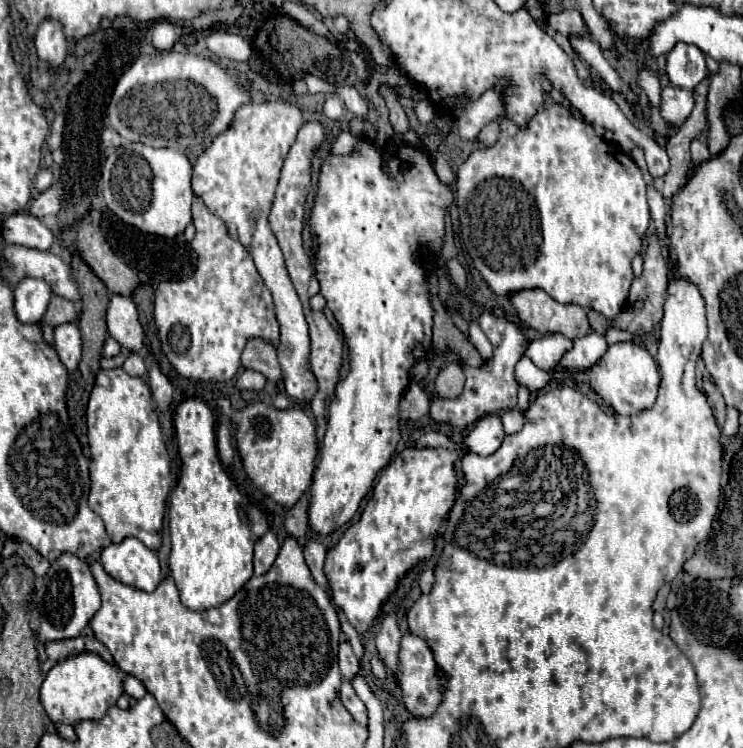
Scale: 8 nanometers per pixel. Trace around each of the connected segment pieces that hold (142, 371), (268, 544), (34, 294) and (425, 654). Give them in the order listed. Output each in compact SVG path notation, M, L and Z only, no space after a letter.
M129 354L129 358L127 358L125 364L123 364L123 370L125 370L127 374L139 376L139 378L145 378L145 374L147 374L145 362L143 362L141 356L137 356L137 354Z
M267 532L265 536L261 536L257 542L255 542L255 576L261 576L265 574L275 558L279 554L279 542L277 542L277 537L273 532Z
M23 278L15 288L15 312L21 322L41 322L53 298L51 286L39 278Z
M407 632L401 638L401 650L399 650L399 670L397 670L397 686L401 688L401 702L407 708L407 714L413 718L429 718L439 708L439 702L443 700L443 690L447 686L447 674L441 670L441 666L435 662L433 652L429 644Z

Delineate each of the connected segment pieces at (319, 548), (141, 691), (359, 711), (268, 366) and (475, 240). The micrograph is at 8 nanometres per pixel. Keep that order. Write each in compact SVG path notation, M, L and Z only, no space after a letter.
M309 538L307 544L305 544L305 562L313 574L313 580L327 592L327 596L331 596L331 584L329 584L329 578L323 570L325 566L325 548L321 542L317 542L315 538Z
M127 676L123 686L125 686L125 694L129 694L131 698L137 698L139 700L139 698L143 698L147 694L143 682L139 682L135 676Z
M345 680L345 682L341 684L339 696L341 696L343 706L349 710L349 714L353 716L355 722L367 722L367 710L365 710L365 706L363 706L363 702L359 700L359 696L355 694L355 690L353 690L353 686L351 686L349 680Z
M251 338L241 354L241 366L261 372L271 382L281 382L281 366L275 356L275 348L259 338Z
M551 104L543 110L539 110L531 118L527 128L519 128L509 118L503 118L499 128L501 128L501 132L499 132L497 142L493 146L483 146L483 148L473 150L469 154L469 158L459 166L459 170L455 174L455 182L453 182L455 204L459 210L461 238L465 242L465 250L471 256L473 266L477 268L481 278L489 284L489 288L497 296L511 296L511 294L515 294L515 290L539 288L539 290L547 290L547 294L551 294L551 298L555 298L561 304L571 302L571 304L579 304L581 308L587 306L607 318L613 318L619 314L623 304L627 301L629 286L633 282L631 260L641 252L643 236L649 226L649 206L647 206L647 198L645 198L645 180L641 176L641 170L635 166L635 162L629 158L629 154L625 154L619 146L613 146L613 144L607 144L605 140L601 140L595 134L595 130L591 128L591 124L587 124L585 120L579 120L579 116L575 116L569 108L563 108L559 104Z

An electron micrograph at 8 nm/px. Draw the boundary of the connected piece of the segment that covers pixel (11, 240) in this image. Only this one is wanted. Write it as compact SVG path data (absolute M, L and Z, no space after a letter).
M15 214L1 224L1 238L7 244L19 244L35 250L51 250L57 240L53 232L35 216Z

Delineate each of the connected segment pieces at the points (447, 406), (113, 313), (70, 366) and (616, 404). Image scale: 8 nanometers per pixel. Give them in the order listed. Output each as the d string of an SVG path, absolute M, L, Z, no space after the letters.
M499 306L491 308L489 312L483 312L479 316L479 326L493 346L493 356L489 360L485 360L481 366L469 366L459 360L459 364L465 372L465 378L467 378L463 394L457 398L435 398L431 402L431 410L429 410L429 414L435 422L447 422L455 432L465 430L469 424L475 424L479 418L483 418L487 414L507 410L507 408L517 408L517 386L519 384L515 380L515 366L521 360L521 356L525 356L529 340L527 340L523 328L509 322L505 312Z
M129 296L111 298L107 308L107 332L129 352L141 350L145 334L133 298Z
M67 322L55 326L55 348L69 372L75 372L81 360L81 334L77 324Z
M619 342L611 344L605 352L605 356L587 372L581 374L565 374L555 366L553 376L561 380L583 380L587 382L599 396L617 412L617 414L639 414L645 408L651 408L657 398L657 388L659 388L659 370L653 360L653 356L639 344L633 342Z

